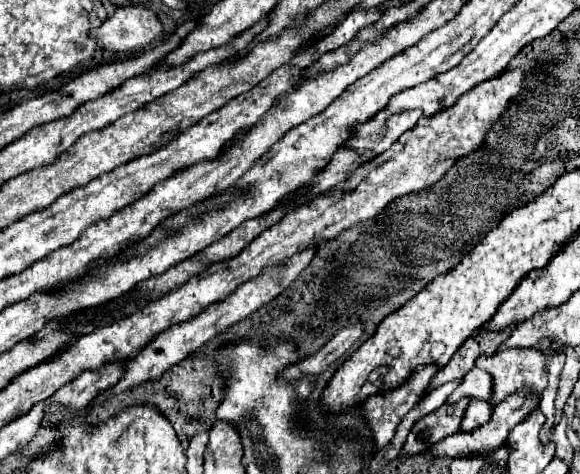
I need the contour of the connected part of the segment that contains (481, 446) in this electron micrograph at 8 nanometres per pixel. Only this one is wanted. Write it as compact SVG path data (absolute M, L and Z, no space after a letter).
M528 388L526 390L518 390L516 394L504 398L500 404L494 406L494 414L492 414L492 418L490 418L488 424L484 424L484 426L480 426L480 428L476 428L472 432L466 432L466 434L464 432L456 432L456 434L444 438L444 442L438 442L432 448L432 454L434 456L442 456L442 458L444 456L458 458L458 456L478 456L478 454L486 454L490 450L496 450L496 448L500 448L506 442L508 432L518 422L522 422L532 410L538 408L538 402L540 402L540 398L536 398L536 394L532 394L532 390L528 390Z

